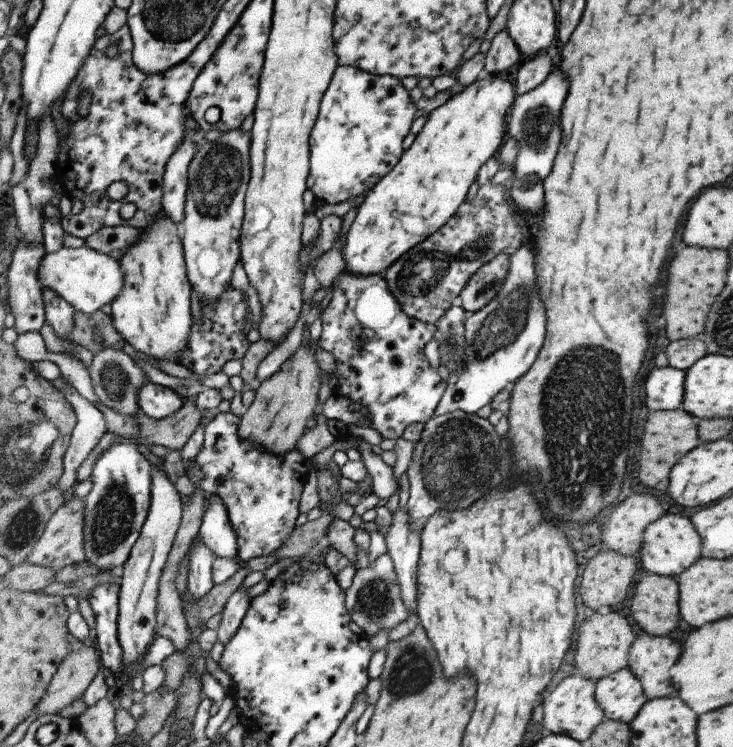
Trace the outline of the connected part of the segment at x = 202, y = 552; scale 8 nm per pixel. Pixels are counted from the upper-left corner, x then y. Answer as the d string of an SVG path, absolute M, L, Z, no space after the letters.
M201 536L197 538L196 546L190 555L188 572L188 589L182 601L197 602L215 586L211 572L213 572L213 560L216 554L204 543Z

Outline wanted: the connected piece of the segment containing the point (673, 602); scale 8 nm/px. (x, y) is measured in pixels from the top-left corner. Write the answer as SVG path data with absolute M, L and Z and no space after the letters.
M643 572L633 590L630 611L635 624L651 636L667 636L679 622L675 577Z

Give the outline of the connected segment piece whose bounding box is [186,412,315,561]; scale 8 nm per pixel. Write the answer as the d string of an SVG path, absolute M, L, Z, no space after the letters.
M230 412L218 413L205 425L205 439L195 464L187 470L187 476L194 484L199 483L207 495L219 495L226 504L230 519L239 542L238 558L241 561L253 560L257 556L275 554L293 535L297 528L297 518L301 516L301 492L307 478L314 469L315 462L308 459L297 448L278 455L268 451L262 444L240 437L242 417Z

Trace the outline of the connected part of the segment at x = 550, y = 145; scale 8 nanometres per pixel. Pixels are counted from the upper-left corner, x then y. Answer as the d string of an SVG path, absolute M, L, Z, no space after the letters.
M551 72L537 88L517 95L508 122L509 138L516 139L519 152L512 176L504 183L516 208L525 214L541 214L545 210L543 180L551 174L555 156L561 148L561 110L569 94L569 78L563 72Z

